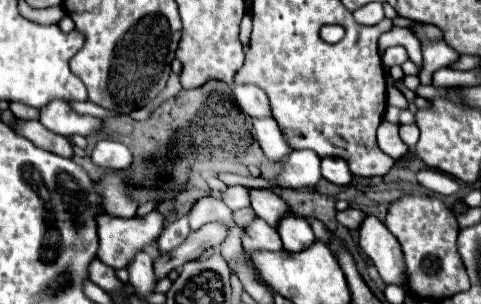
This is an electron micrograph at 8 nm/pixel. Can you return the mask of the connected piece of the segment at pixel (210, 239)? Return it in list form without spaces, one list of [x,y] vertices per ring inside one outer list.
[[[209,222],[209,224],[201,226],[199,230],[191,232],[189,238],[177,250],[173,250],[173,252],[169,252],[165,256],[159,256],[155,260],[157,278],[163,278],[173,268],[179,268],[185,262],[199,258],[199,254],[203,250],[213,248],[213,246],[219,246],[227,238],[227,234],[229,234],[229,228],[223,222]]]

